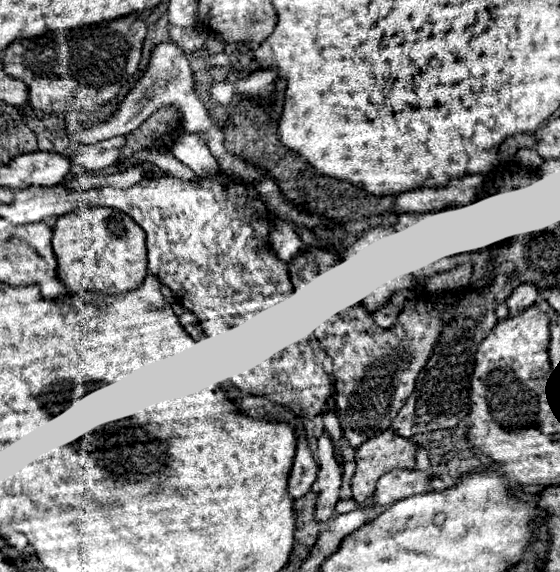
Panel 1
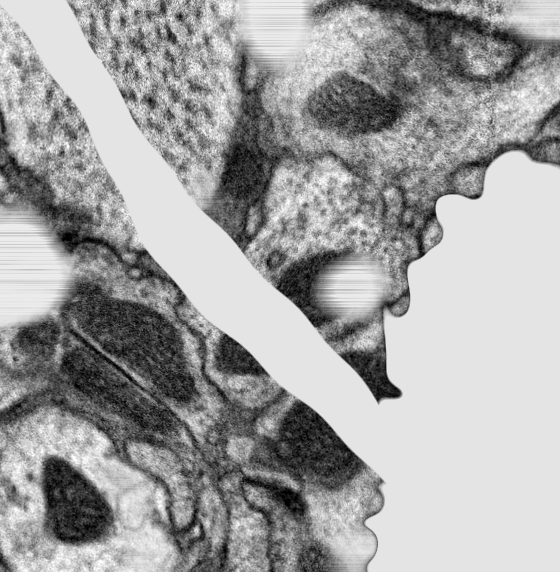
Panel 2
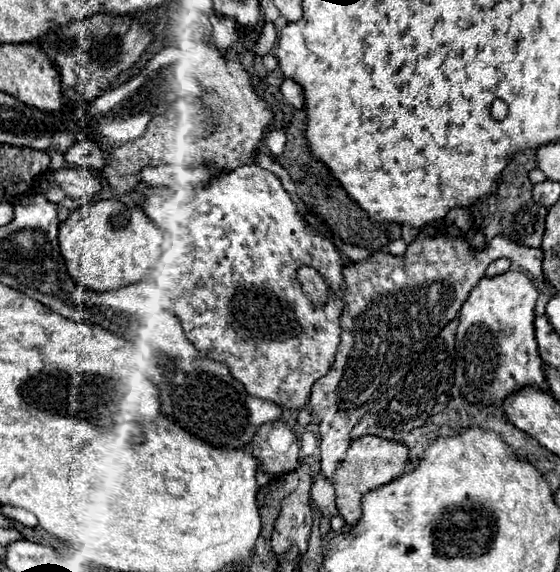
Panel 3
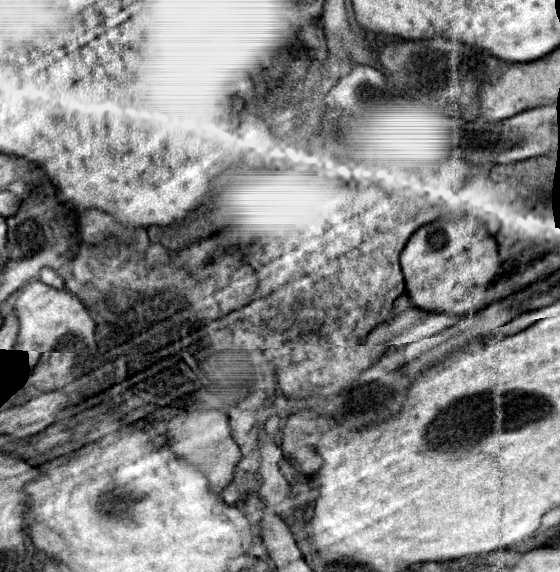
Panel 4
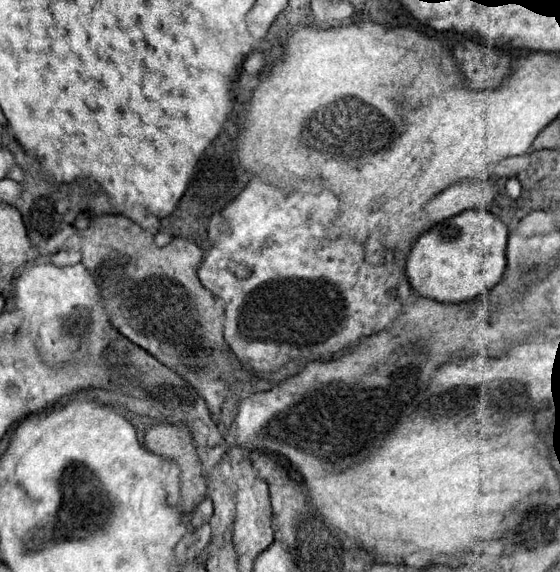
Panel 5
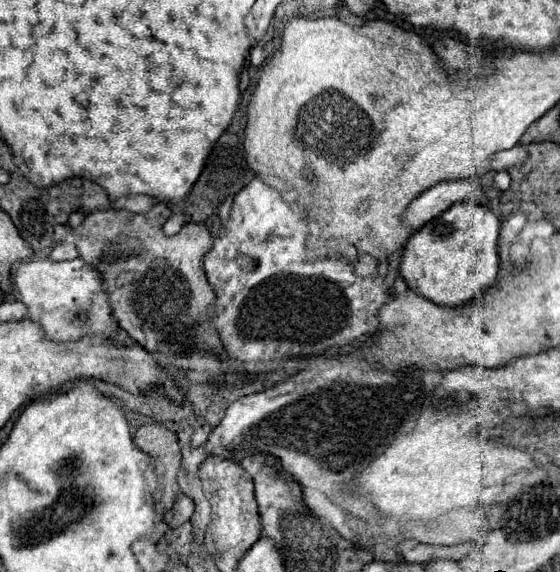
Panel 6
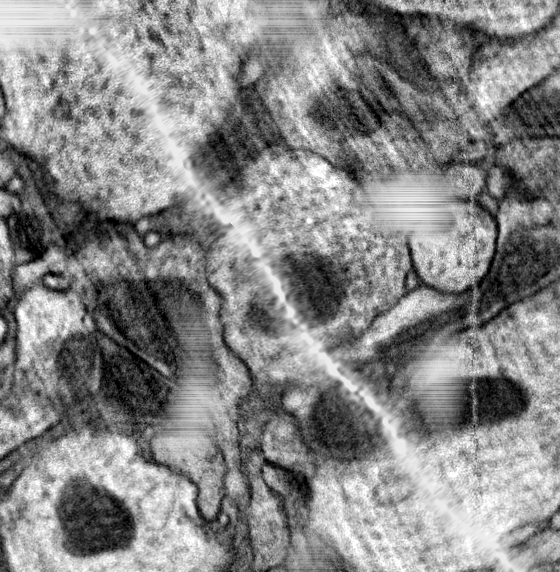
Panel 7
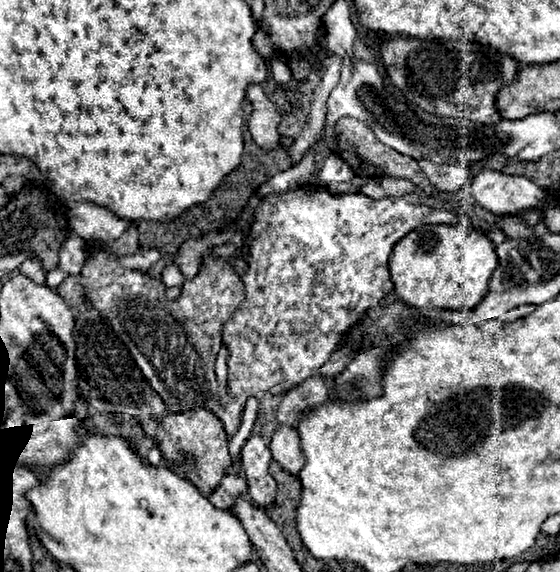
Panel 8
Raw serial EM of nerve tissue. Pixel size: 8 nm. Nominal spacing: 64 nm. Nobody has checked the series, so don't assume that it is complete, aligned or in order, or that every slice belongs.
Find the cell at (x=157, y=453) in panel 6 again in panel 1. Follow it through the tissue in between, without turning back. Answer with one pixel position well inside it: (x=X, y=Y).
(x=384, y=453)

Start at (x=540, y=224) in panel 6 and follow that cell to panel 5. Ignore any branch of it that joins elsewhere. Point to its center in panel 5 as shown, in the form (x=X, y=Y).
(x=528, y=259)

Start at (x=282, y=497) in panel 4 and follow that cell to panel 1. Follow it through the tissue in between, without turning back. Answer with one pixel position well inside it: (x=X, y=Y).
(x=328, y=483)

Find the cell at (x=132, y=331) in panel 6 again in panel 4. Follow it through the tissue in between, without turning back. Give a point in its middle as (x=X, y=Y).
(x=179, y=322)

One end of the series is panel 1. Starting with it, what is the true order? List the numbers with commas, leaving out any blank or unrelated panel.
1, 8, 4, 3, 7, 2, 5, 6

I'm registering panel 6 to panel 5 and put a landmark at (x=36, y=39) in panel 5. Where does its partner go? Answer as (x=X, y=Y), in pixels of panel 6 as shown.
(x=21, y=37)

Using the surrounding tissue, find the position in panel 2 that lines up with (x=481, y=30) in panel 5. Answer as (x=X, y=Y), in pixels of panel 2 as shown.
(x=482, y=16)

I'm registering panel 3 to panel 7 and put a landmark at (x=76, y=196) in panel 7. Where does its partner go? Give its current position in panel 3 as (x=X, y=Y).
(x=477, y=190)

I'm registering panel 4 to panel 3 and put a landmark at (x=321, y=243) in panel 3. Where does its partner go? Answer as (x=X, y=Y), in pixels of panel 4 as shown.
(x=229, y=243)

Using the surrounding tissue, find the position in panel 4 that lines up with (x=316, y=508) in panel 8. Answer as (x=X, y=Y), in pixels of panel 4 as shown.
(x=325, y=511)

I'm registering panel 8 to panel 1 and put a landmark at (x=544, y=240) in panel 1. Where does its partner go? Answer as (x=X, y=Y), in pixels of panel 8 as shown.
(x=19, y=220)

